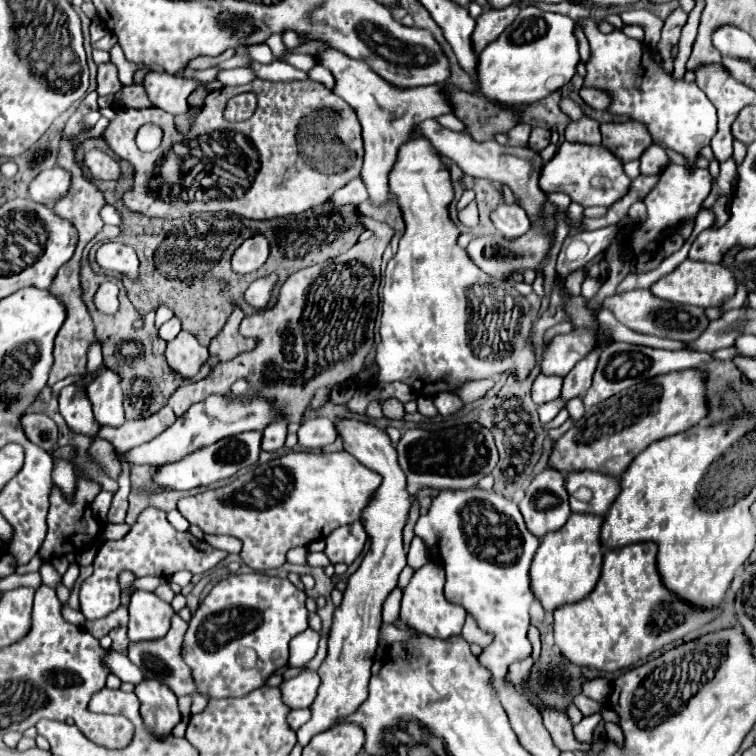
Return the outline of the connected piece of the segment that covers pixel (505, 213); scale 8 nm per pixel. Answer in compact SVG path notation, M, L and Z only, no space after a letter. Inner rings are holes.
M500 204L496 212L492 212L492 222L506 238L520 238L530 230L530 220L518 204Z

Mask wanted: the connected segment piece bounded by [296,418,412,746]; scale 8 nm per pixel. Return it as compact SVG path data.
M336 418L334 422L338 436L342 438L344 450L360 460L366 468L372 468L382 476L382 484L372 498L372 504L362 514L364 528L372 540L368 554L364 556L360 568L348 578L342 604L334 610L332 628L328 634L328 654L318 668L320 688L314 704L310 706L312 718L298 732L298 744L306 746L316 732L328 730L334 726L336 718L356 712L356 708L368 698L368 680L372 656L380 640L382 624L382 604L392 588L398 584L398 574L406 566L406 552L402 548L402 528L410 510L410 496L406 488L406 476L398 466L396 450L382 428L376 428L370 422L360 422L352 418Z

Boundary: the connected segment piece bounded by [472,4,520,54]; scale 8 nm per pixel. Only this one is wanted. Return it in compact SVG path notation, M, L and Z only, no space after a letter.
M510 4L508 8L502 10L486 10L478 16L476 20L476 28L472 32L472 50L476 54L480 54L488 42L496 40L506 26L512 24L512 20L518 16L520 8L516 8L516 4Z

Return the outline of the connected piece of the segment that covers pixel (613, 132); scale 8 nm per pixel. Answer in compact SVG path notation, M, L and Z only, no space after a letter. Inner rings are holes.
M632 120L602 124L600 132L602 132L602 144L610 152L614 152L614 156L622 164L630 160L638 160L642 152L652 144L648 130L642 124L636 124Z

